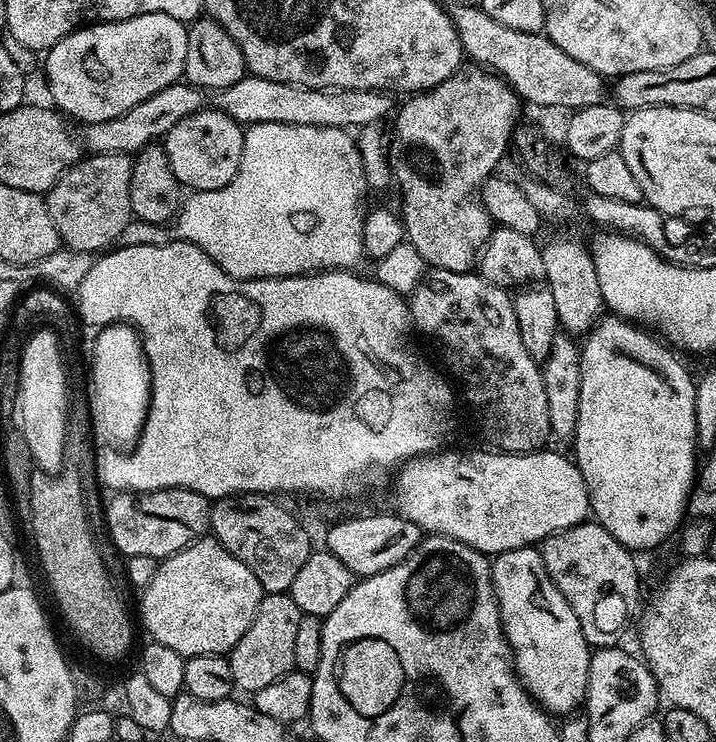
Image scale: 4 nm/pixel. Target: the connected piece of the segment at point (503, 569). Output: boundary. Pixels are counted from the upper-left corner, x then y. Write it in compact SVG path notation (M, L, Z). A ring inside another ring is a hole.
M539 547L495 553L492 560L492 581L496 601L500 607L504 637L512 648L514 667L520 683L532 699L553 717L563 718L575 713L579 709L576 707L579 704L581 707L585 703L588 694L588 675L593 649L582 634L582 626L578 626L578 618L574 618L574 610L570 610L570 602L566 602L566 598L562 598L562 590L554 586L546 570L546 562L542 562Z

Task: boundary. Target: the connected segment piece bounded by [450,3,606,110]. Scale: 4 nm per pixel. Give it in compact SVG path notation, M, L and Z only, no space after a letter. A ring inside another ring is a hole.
M456 4L450 8L465 57L473 65L486 68L499 79L505 80L525 105L575 110L605 103L605 77L590 70L590 66L582 66L582 62L574 62L574 58L570 58L566 50L558 50L558 46L554 46L547 35L510 30L510 26L494 22L494 18L490 18L483 8L472 4Z

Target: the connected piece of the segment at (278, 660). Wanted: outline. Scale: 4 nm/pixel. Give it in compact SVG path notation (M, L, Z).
M270 592L260 599L254 622L250 622L250 630L246 630L246 634L238 638L232 651L227 653L230 674L234 674L234 682L239 691L255 694L262 690L262 686L278 682L282 674L295 669L294 641L298 634L301 615L298 602L294 602L294 598L288 592Z

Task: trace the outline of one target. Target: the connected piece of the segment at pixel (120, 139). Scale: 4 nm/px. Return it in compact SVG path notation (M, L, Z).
M177 82L166 86L166 90L158 90L158 94L146 98L146 102L138 102L138 106L126 110L126 114L122 114L118 118L87 125L83 129L84 136L82 132L83 147L92 154L141 152L148 144L167 136L170 129L178 126L178 122L182 122L200 108L205 107L204 96L205 93L201 89L187 82Z

